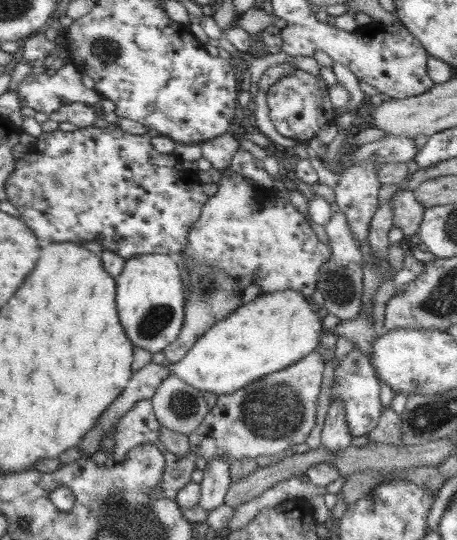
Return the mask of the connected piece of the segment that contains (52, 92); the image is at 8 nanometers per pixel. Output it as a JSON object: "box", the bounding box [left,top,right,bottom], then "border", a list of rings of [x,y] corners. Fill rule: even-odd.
{"box":[17,63,102,115],"border":[[[67,63],[51,77],[45,72],[29,74],[17,89],[21,105],[48,115],[71,102],[93,106],[102,99],[98,91],[83,85],[82,74]]]}

